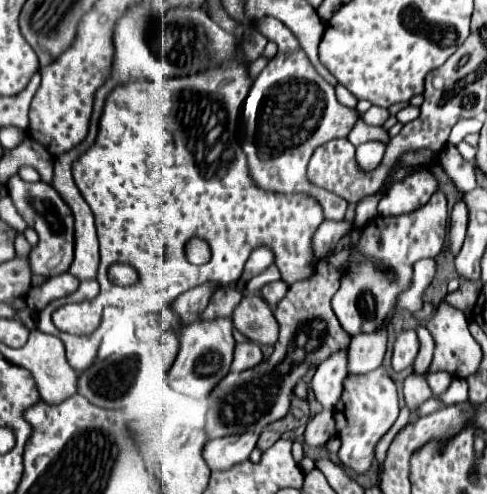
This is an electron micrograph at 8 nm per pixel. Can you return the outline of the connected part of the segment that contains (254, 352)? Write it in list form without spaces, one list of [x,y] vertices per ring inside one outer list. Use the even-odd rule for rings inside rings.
[[[246,341],[246,343],[236,343],[234,349],[234,361],[230,365],[230,371],[244,371],[244,369],[252,369],[262,361],[262,351],[256,343]]]

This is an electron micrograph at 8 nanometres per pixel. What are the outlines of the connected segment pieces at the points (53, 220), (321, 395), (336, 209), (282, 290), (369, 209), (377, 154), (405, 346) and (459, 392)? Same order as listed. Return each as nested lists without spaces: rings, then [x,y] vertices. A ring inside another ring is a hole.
[[[12,175],[6,183],[8,195],[16,207],[16,211],[24,217],[28,227],[32,227],[40,241],[30,251],[30,265],[32,273],[54,277],[64,271],[68,271],[72,259],[74,259],[74,215],[70,207],[64,203],[64,199],[56,193],[54,187],[38,181],[38,183],[26,183],[18,175]]]
[[[338,349],[324,359],[312,377],[312,391],[324,409],[334,409],[342,393],[342,381],[348,375],[348,349]]]
[[[262,17],[256,21],[256,29],[268,41],[278,45],[278,53],[252,83],[242,107],[246,121],[244,151],[248,155],[250,175],[262,189],[268,191],[308,193],[320,201],[326,219],[342,221],[346,213],[346,201],[328,189],[312,185],[306,177],[306,167],[316,147],[336,137],[348,137],[358,113],[338,103],[334,87],[318,75],[300,43],[282,21],[274,17]]]
[[[274,281],[274,283],[264,285],[264,289],[262,289],[262,297],[268,301],[268,305],[274,307],[278,301],[284,299],[286,291],[288,291],[288,285],[286,285],[284,281]]]
[[[372,195],[372,197],[364,197],[358,205],[356,205],[356,227],[364,227],[372,217],[376,217],[376,205],[380,201],[380,195]]]
[[[364,143],[356,149],[356,163],[362,171],[374,171],[380,167],[382,157],[384,157],[384,145],[382,143]]]
[[[402,331],[396,337],[394,343],[394,353],[392,353],[392,369],[396,373],[404,371],[406,367],[410,367],[414,363],[414,357],[418,353],[418,337],[416,331]]]
[[[454,379],[450,383],[450,387],[438,395],[442,407],[450,407],[450,405],[456,405],[456,403],[464,403],[468,399],[468,385],[464,379]]]

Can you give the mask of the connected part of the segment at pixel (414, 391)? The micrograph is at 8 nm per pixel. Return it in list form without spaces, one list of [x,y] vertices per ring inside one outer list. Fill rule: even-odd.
[[[414,371],[404,379],[404,399],[406,399],[406,405],[408,409],[416,409],[422,401],[430,399],[432,397],[432,391],[426,383],[426,375],[416,375]]]

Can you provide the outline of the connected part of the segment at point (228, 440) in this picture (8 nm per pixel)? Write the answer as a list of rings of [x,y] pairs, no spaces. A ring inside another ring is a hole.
[[[242,433],[242,435],[228,435],[220,439],[210,439],[204,447],[204,459],[212,471],[228,469],[246,461],[256,447],[258,433]]]

